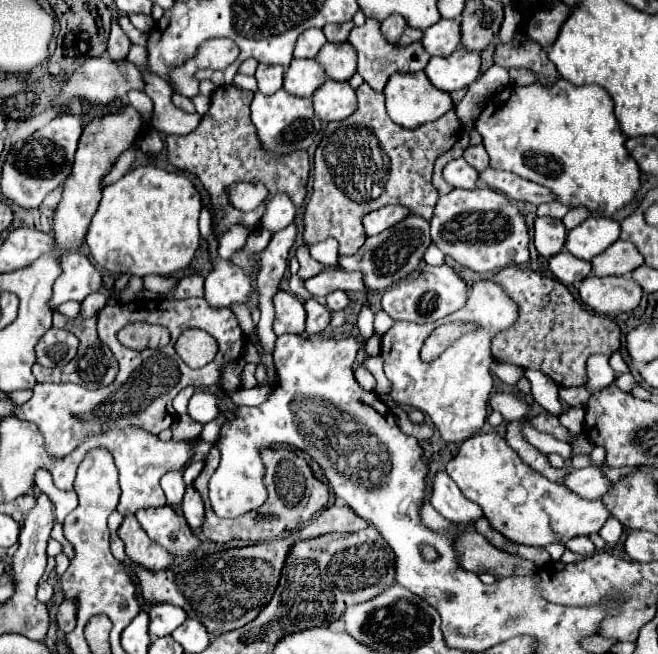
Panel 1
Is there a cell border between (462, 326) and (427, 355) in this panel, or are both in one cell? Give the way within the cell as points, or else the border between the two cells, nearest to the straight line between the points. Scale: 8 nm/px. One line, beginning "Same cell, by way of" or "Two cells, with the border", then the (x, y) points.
Same cell, by way of (442, 337)

